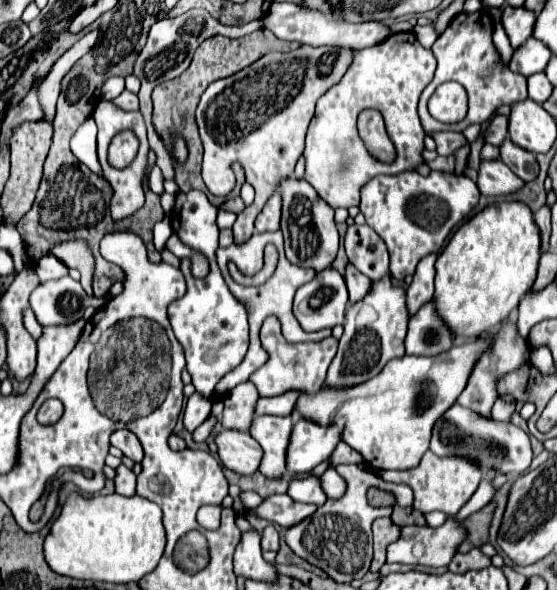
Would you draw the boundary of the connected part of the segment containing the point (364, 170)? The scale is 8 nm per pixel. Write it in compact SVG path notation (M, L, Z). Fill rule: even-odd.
M413 32L391 34L381 44L355 52L345 76L317 102L303 152L305 180L333 210L357 206L361 200L361 188L371 178L379 174L415 170L417 166L425 164L421 156L425 150L425 134L417 116L417 100L423 88L433 80L433 70L433 52L425 50ZM365 108L377 108L385 116L385 124L389 124L389 138L397 150L393 162L377 160L357 134L357 116Z

